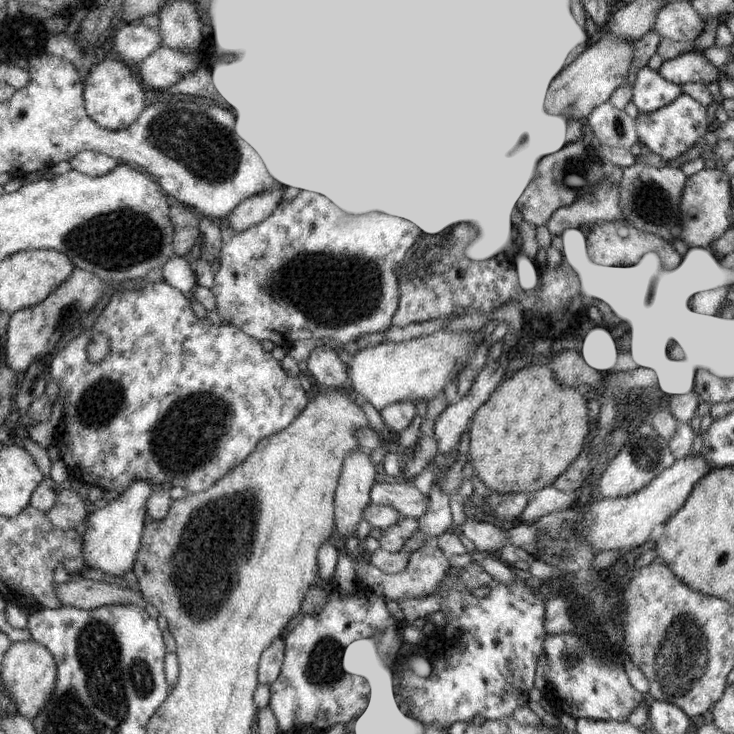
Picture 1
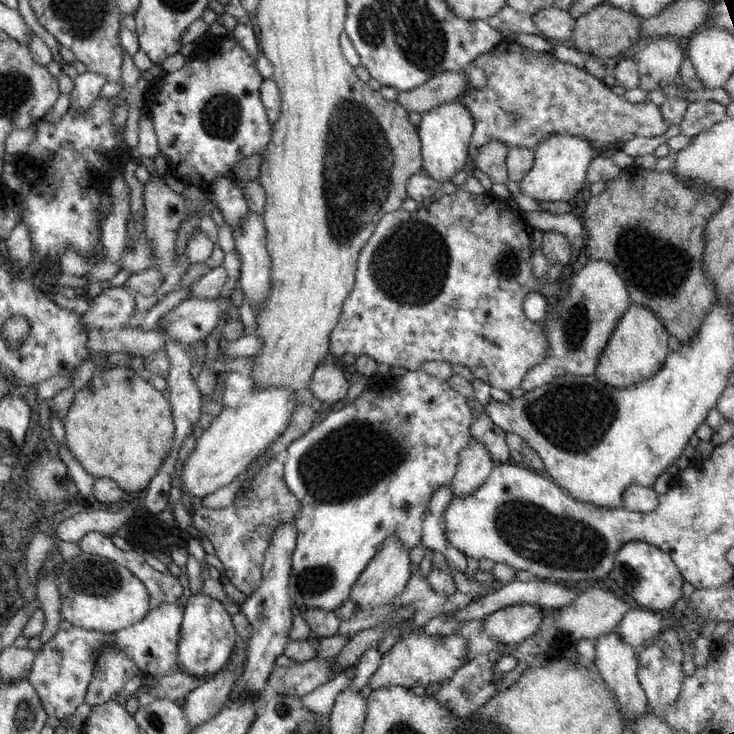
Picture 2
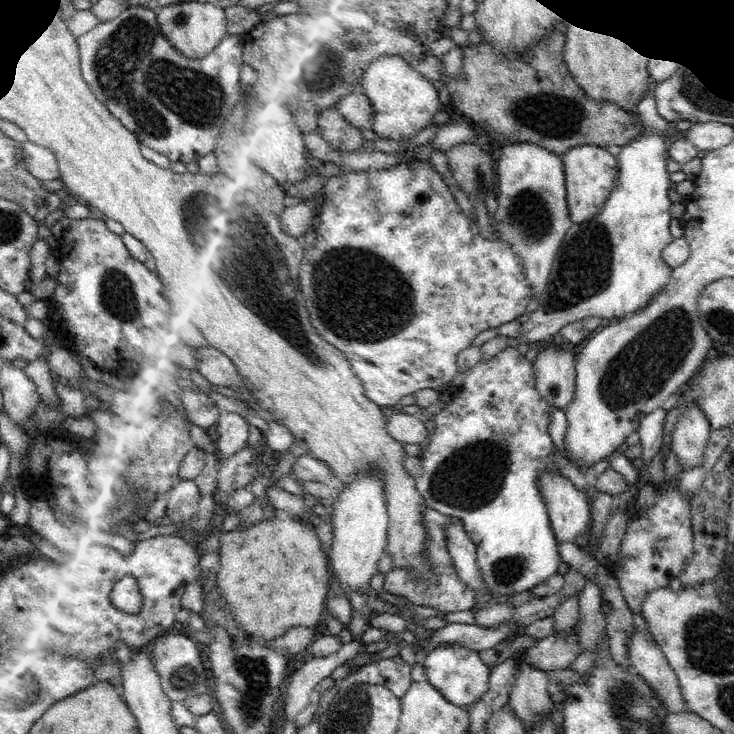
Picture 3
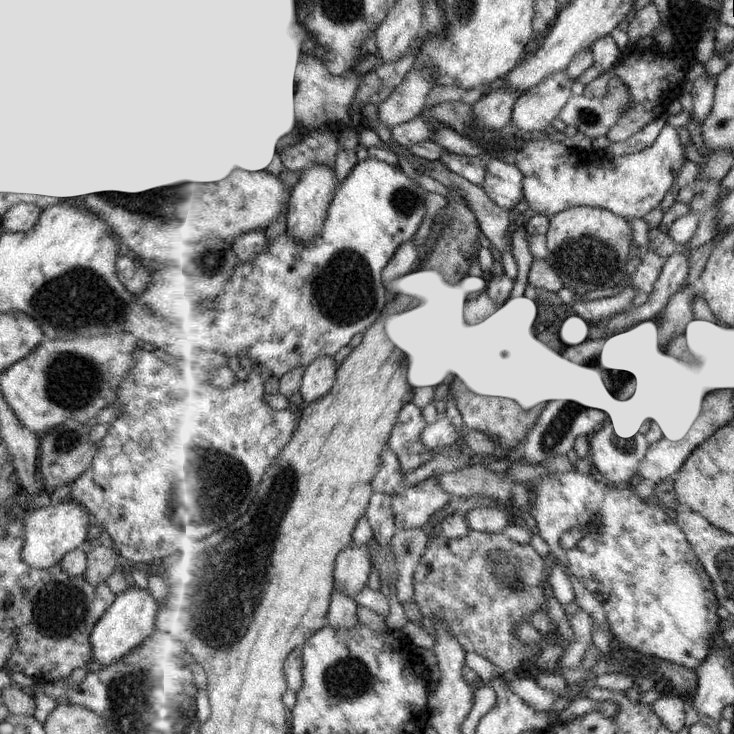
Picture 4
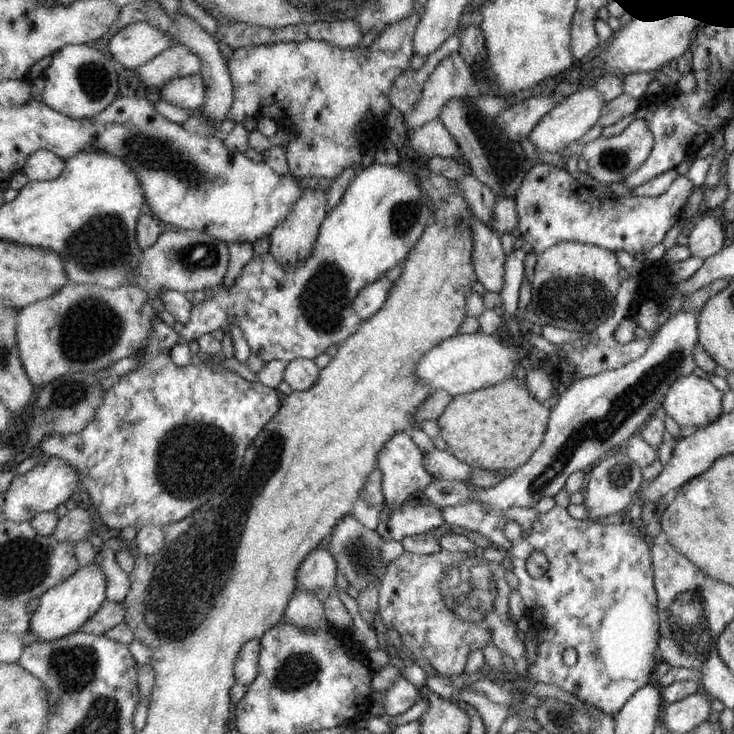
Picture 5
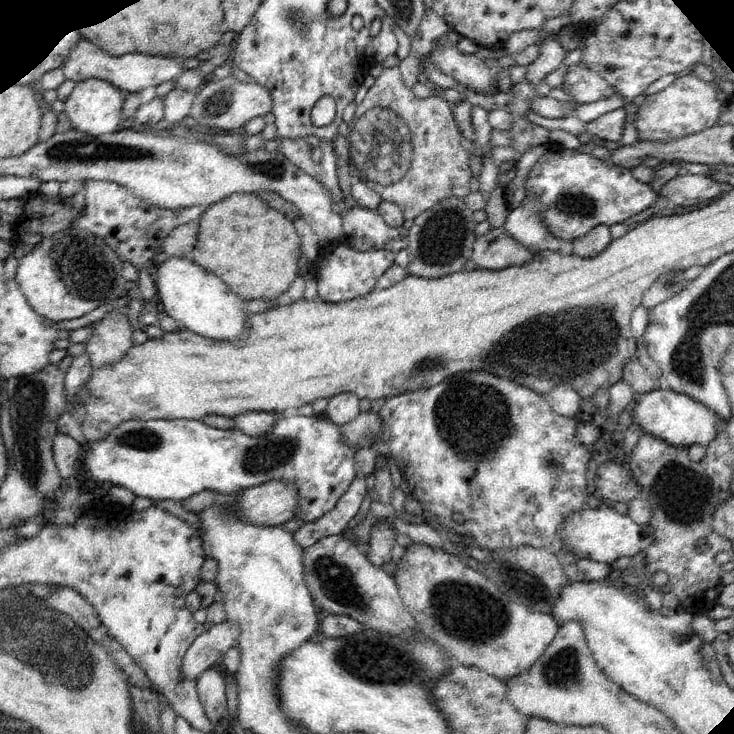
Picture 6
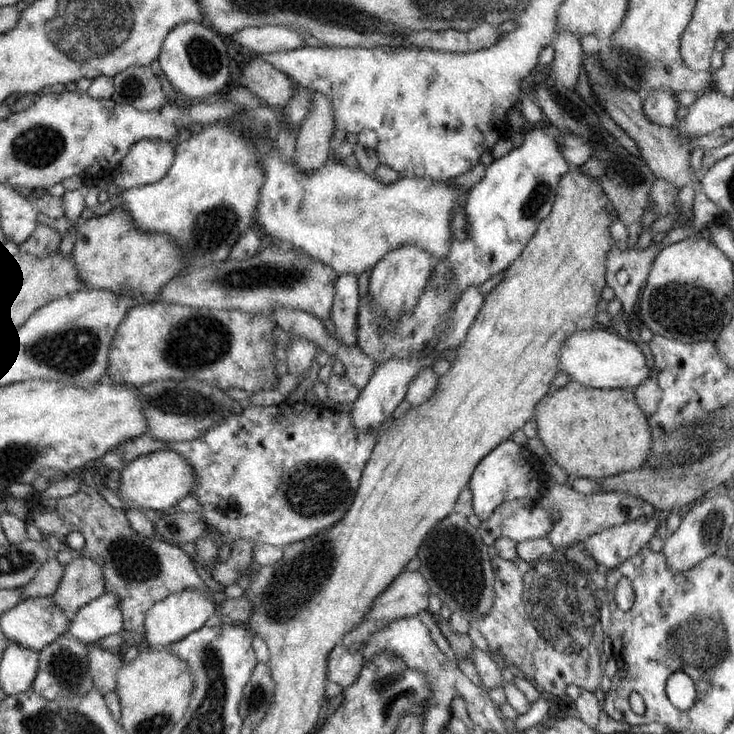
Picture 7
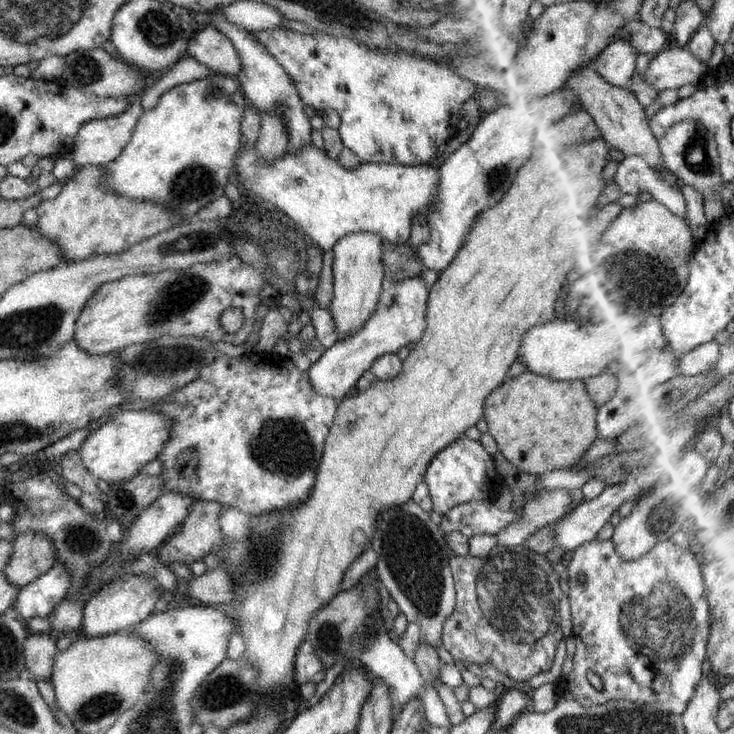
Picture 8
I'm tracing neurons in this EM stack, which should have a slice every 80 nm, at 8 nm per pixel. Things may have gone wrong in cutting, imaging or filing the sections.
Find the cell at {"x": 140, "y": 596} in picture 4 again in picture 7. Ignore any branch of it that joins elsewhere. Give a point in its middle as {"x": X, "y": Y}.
{"x": 171, "y": 620}

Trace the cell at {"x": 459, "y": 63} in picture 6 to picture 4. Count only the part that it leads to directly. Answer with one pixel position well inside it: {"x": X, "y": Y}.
{"x": 508, "y": 720}

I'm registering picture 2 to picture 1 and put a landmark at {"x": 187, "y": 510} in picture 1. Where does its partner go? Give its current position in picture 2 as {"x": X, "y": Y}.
{"x": 391, "y": 196}

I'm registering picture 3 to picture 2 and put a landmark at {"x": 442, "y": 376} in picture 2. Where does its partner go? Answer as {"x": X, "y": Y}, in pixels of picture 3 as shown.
{"x": 487, "y": 354}

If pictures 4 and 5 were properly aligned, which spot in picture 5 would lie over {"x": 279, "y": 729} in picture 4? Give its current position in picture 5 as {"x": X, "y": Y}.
{"x": 222, "y": 723}

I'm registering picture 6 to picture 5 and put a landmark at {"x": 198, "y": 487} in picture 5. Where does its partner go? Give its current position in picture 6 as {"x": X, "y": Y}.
{"x": 493, "y": 402}

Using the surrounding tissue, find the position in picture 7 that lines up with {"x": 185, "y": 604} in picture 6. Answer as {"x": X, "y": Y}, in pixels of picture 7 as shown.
{"x": 373, "y": 127}

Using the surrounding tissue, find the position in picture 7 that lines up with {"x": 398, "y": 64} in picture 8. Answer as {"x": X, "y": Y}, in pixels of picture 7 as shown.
{"x": 440, "y": 73}

